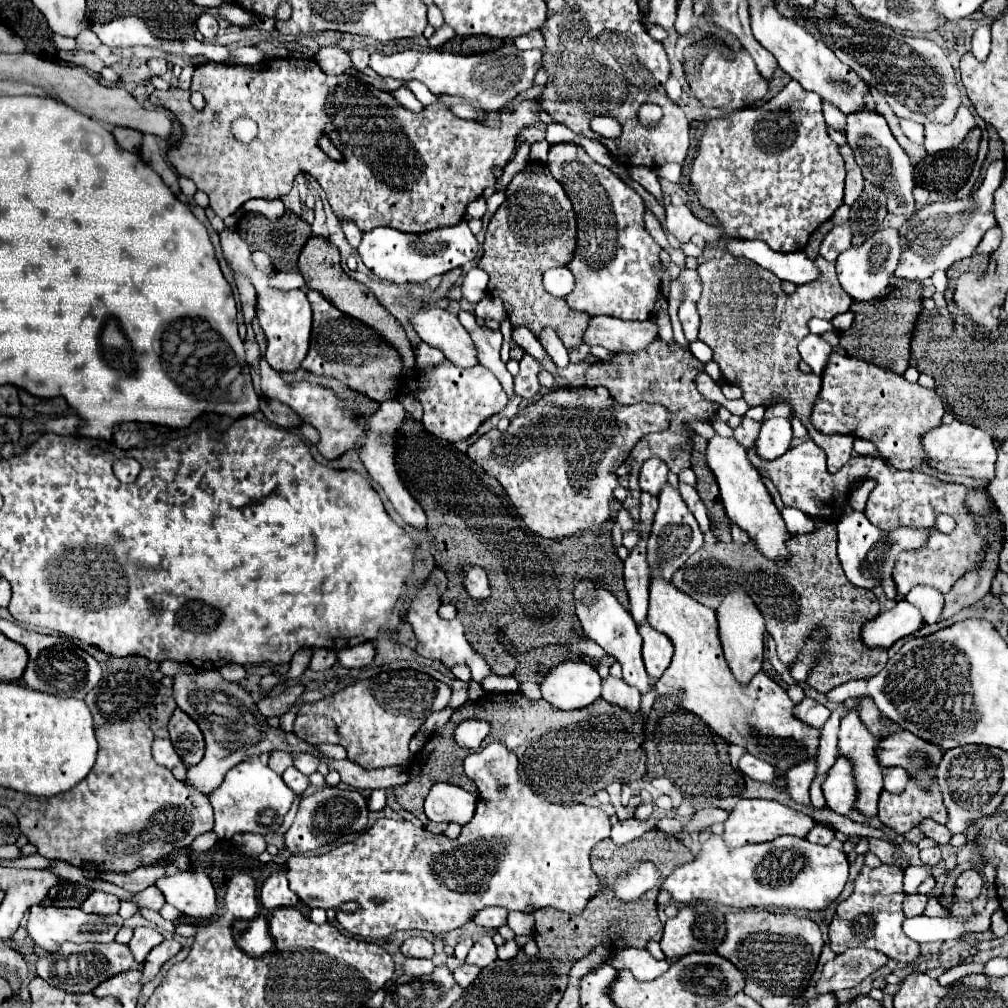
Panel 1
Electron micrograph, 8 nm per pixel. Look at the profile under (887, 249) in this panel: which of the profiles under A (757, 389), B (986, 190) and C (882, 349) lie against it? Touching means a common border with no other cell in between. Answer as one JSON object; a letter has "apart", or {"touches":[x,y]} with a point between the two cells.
{"A":{"touches":[840,284]},"B":{"touches":[901,251]},"C":{"touches":[866,301]}}

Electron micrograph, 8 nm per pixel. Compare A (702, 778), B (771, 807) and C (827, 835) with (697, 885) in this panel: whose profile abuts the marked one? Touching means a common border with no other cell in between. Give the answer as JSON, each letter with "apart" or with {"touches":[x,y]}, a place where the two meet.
{"A":"apart","B":{"touches":[760,842]},"C":{"touches":[815,843]}}

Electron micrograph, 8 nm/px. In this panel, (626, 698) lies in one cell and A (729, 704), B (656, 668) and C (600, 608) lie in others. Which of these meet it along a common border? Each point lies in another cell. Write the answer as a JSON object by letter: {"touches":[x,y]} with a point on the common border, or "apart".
{"A":{"touches":[639,703]},"B":"apart","C":{"touches":[631,686]}}

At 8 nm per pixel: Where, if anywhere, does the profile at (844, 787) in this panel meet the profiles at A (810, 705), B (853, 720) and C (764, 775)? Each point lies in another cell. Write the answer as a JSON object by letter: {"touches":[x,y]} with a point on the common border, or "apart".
{"A":"apart","B":{"touches":[854,776]},"C":"apart"}

